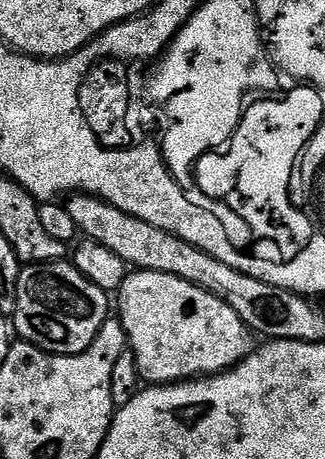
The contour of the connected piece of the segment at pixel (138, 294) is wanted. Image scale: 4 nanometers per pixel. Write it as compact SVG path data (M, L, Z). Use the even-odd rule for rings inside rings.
M131 271L118 287L116 316L126 331L138 375L150 386L225 372L240 363L252 348L250 329L228 302L172 274Z

